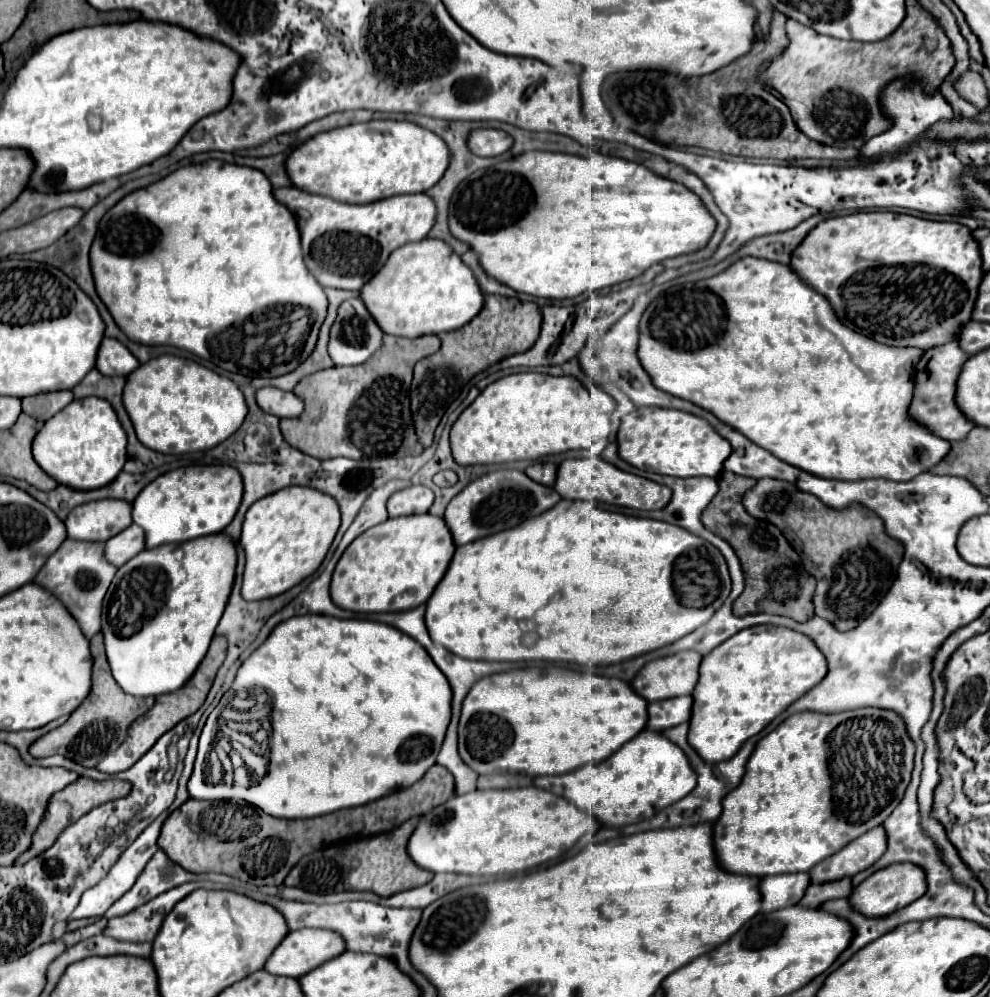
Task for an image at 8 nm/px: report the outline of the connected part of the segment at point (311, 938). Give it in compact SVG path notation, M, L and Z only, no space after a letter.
M299 929L291 931L277 945L263 969L273 975L297 979L343 951L343 939L337 933L325 929Z

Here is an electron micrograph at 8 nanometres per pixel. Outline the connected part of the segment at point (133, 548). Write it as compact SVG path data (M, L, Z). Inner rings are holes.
M129 525L123 533L117 533L109 541L105 541L105 559L111 565L121 567L131 557L135 557L137 553L141 553L145 549L143 545L145 545L145 533L143 533L143 529L139 525Z

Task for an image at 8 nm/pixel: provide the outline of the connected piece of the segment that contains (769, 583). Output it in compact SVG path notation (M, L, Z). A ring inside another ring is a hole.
M723 471L719 475L719 493L703 511L701 521L709 531L725 539L741 559L745 575L745 591L733 603L733 613L739 617L751 613L773 613L803 623L815 615L813 609L815 577L803 569L799 555L775 525L759 521L745 511L741 503L743 495L751 487L755 487L755 483L757 481L751 477L739 477L735 473Z

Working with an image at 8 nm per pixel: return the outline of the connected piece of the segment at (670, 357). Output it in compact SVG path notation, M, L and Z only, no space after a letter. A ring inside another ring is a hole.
M743 257L737 263L733 263L729 269L725 269L723 273L711 279L685 283L683 291L667 291L663 297L657 299L655 307L649 307L645 311L639 325L639 361L649 371L653 383L659 389L711 411L723 423L729 423L739 433L747 435L753 443L771 451L777 459L793 467L799 467L807 473L813 473L825 479L843 479L843 481L859 481L859 479L909 481L919 473L925 473L931 467L935 467L949 453L951 443L943 443L943 439L935 439L931 431L923 431L919 423L911 423L911 419L907 419L907 403L911 403L911 391L915 389L913 367L921 359L921 355L923 355L921 349L881 345L845 327L843 323L839 323L839 317L835 315L835 311L831 311L831 303L823 299L823 295L817 295L817 291L813 291L809 285L805 285L803 279L799 279L797 273L791 269L791 265L767 263L765 259L755 259L755 257Z

